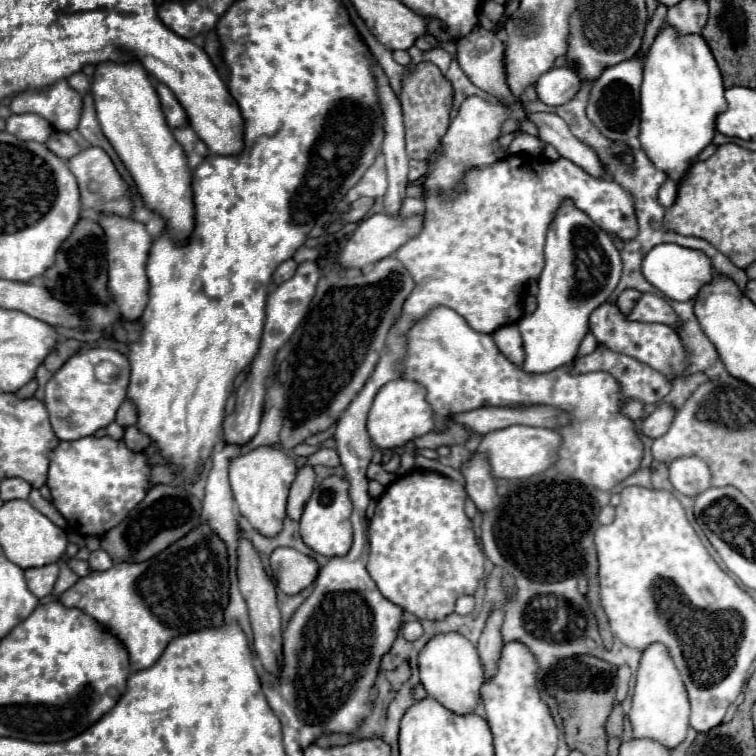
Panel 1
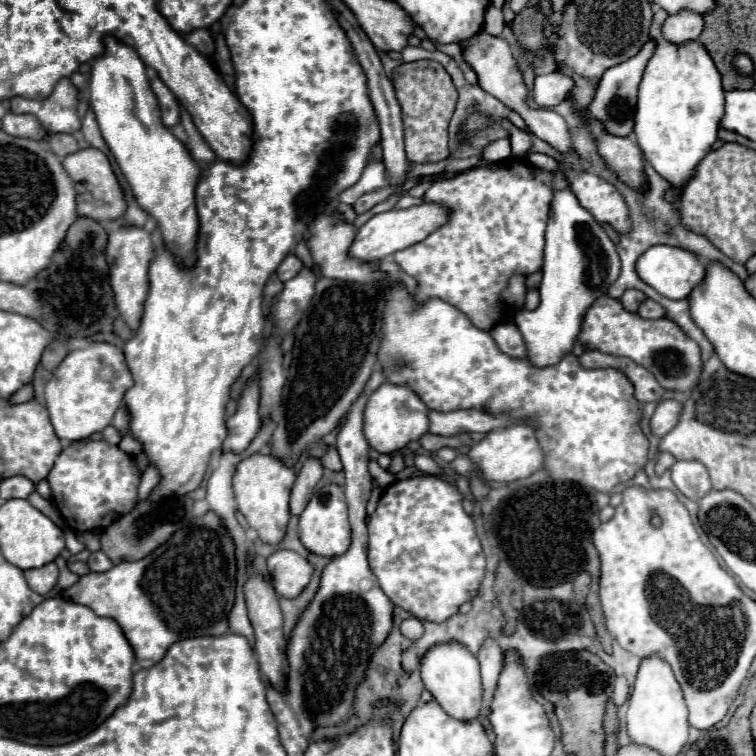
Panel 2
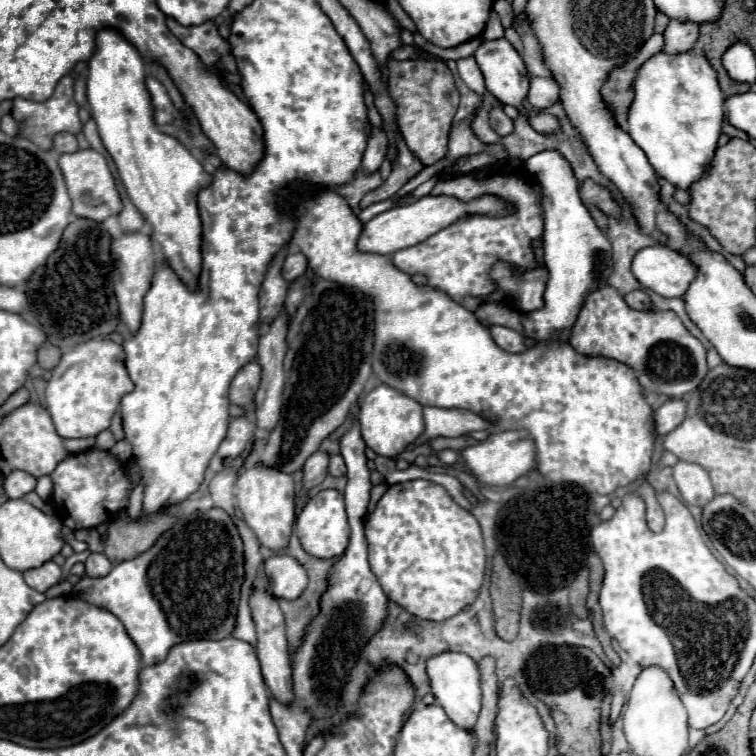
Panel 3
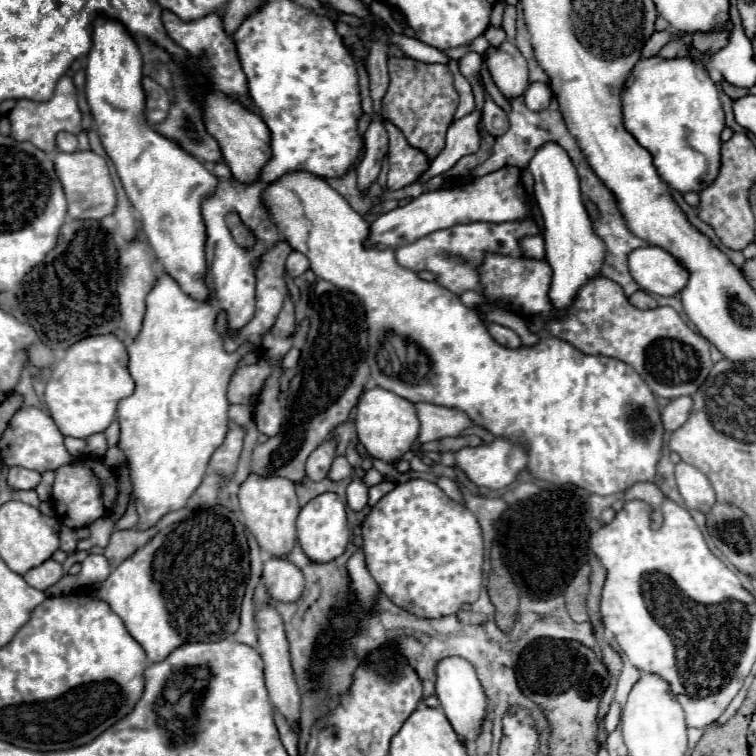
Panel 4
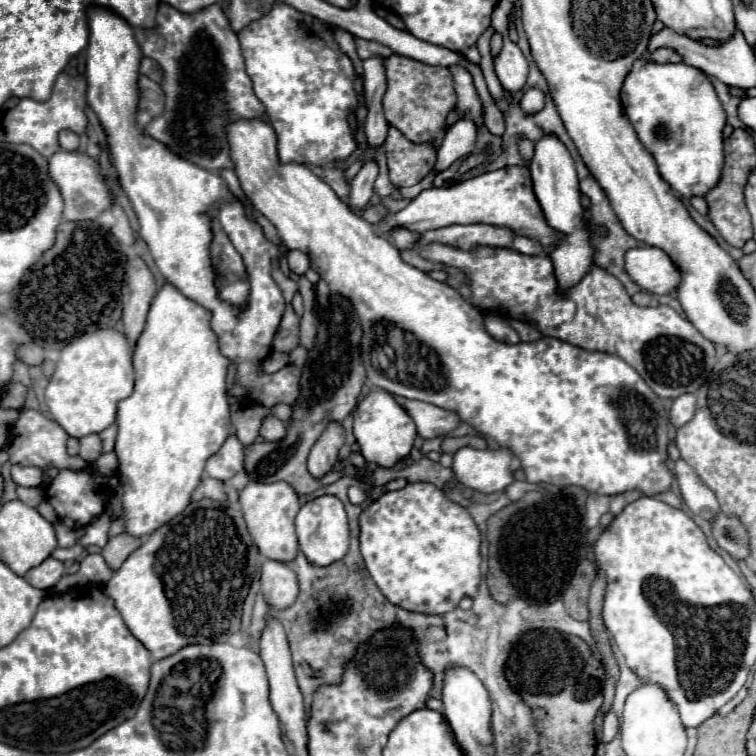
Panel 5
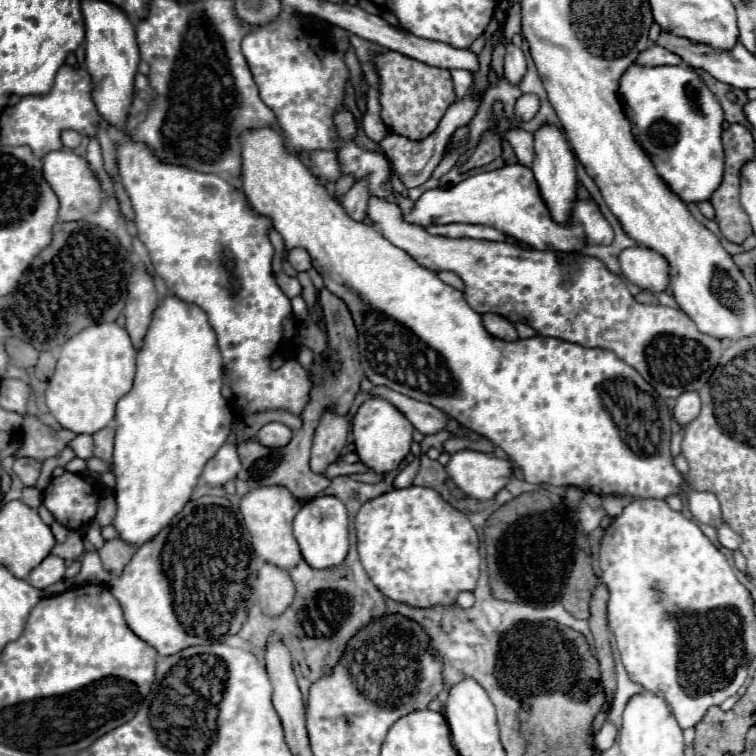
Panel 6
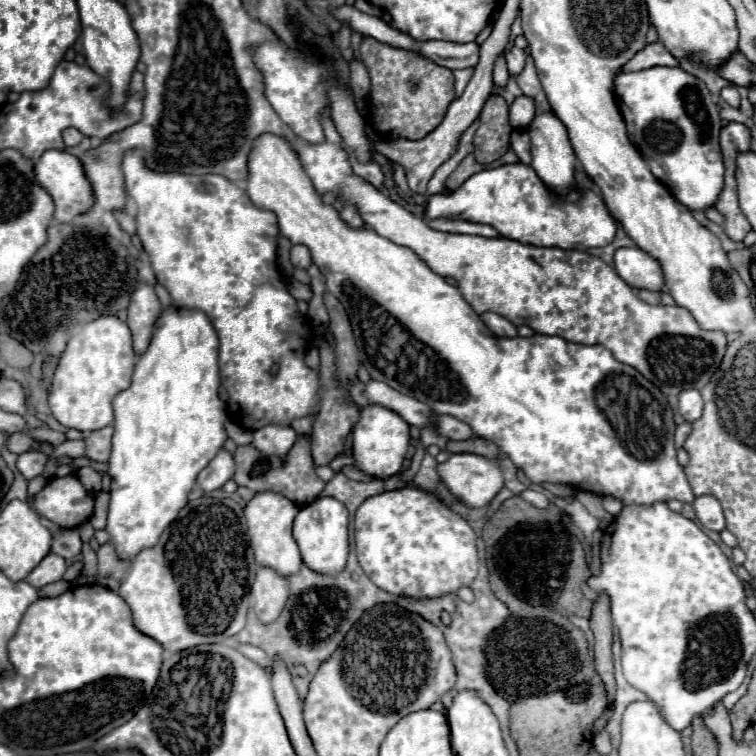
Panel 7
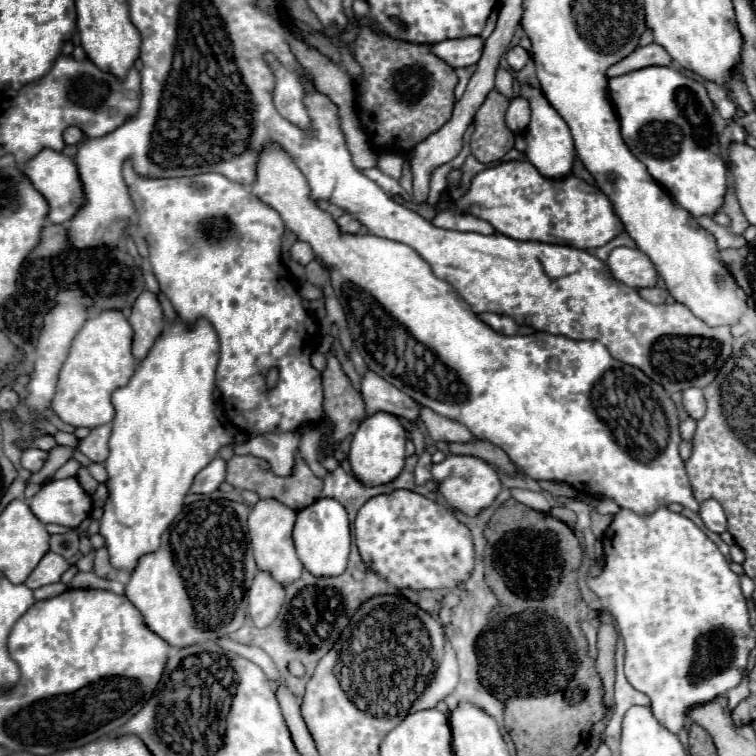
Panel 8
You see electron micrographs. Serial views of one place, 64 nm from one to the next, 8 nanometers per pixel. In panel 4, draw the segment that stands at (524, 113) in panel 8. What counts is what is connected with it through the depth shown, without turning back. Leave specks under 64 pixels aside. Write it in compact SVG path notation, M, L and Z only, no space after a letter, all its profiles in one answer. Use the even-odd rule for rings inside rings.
M532 82L524 94L524 102L530 110L544 110L552 100L552 88L550 84L544 84L544 82Z

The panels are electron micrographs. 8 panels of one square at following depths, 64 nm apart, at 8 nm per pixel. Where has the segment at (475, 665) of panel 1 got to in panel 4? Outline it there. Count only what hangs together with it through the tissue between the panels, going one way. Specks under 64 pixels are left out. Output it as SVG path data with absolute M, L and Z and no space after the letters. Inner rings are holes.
M450 656L442 658L434 672L436 672L436 696L440 700L444 714L448 716L452 728L466 740L466 744L472 744L480 732L480 722L486 714L486 694L474 666L466 658Z

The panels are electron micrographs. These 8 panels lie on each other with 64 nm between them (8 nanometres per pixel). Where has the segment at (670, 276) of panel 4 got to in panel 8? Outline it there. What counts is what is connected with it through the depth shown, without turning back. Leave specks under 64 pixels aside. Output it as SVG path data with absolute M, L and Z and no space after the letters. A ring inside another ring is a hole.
M614 248L608 258L612 276L632 288L652 288L658 284L658 272L650 258L638 248Z

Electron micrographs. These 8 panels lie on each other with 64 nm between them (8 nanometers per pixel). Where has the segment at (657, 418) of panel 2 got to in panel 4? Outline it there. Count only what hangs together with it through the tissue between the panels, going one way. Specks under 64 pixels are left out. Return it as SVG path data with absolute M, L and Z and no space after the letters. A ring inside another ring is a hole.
M680 396L680 398L674 398L672 402L668 402L668 406L662 410L664 430L674 432L678 426L682 426L690 416L690 408L692 408L690 396Z

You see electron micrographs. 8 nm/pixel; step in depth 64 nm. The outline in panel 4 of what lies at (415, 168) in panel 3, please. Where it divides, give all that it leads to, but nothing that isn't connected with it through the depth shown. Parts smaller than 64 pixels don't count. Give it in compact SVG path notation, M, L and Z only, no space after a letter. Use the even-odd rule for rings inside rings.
M386 120L386 130L390 134L390 148L388 148L388 162L390 162L390 172L388 172L388 190L400 190L412 182L416 182L428 168L428 158L420 152L414 150L402 132Z

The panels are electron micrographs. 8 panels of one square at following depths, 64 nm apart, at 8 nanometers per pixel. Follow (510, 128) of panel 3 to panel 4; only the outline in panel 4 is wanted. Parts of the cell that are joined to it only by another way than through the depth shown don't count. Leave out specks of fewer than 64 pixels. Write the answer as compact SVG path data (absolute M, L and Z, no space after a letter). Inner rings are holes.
M486 94L486 104L484 104L484 112L482 112L482 120L484 120L484 126L486 130L492 134L492 136L502 136L506 134L506 130L510 128L510 122L508 122L508 114L494 104L494 100Z

